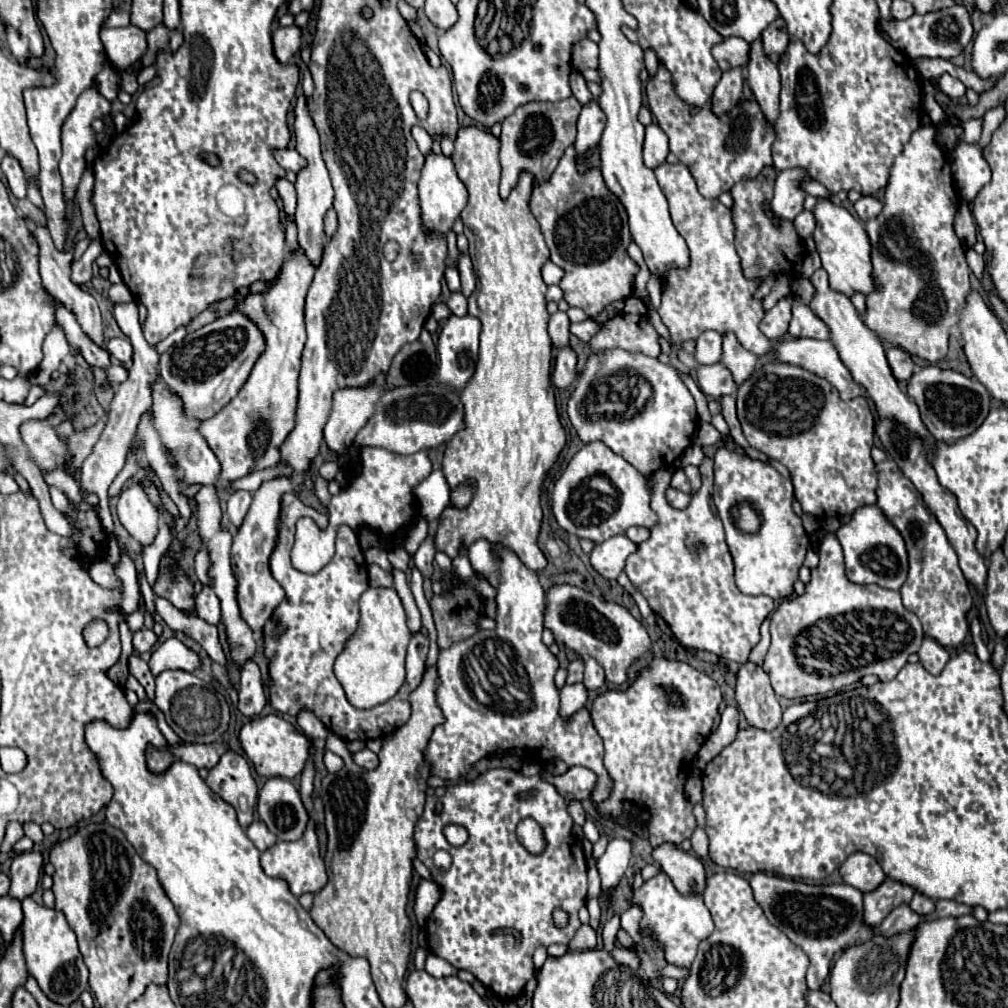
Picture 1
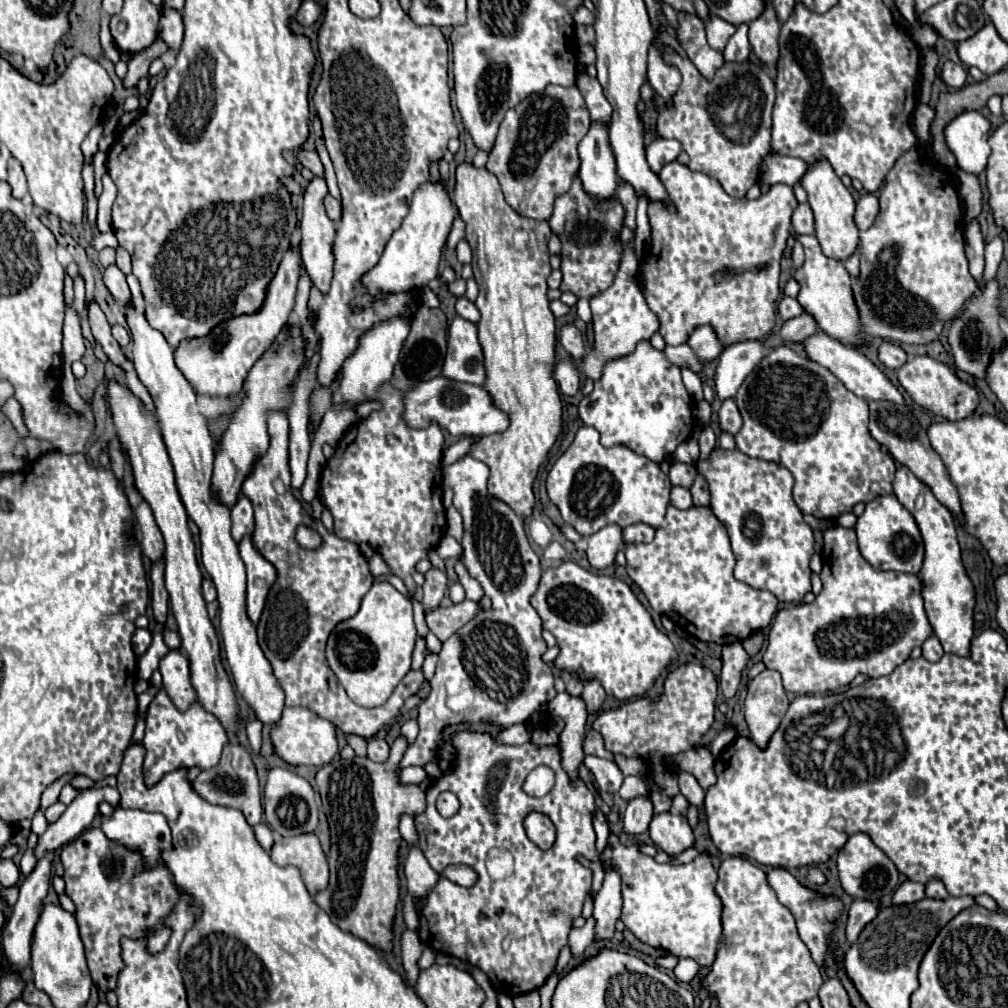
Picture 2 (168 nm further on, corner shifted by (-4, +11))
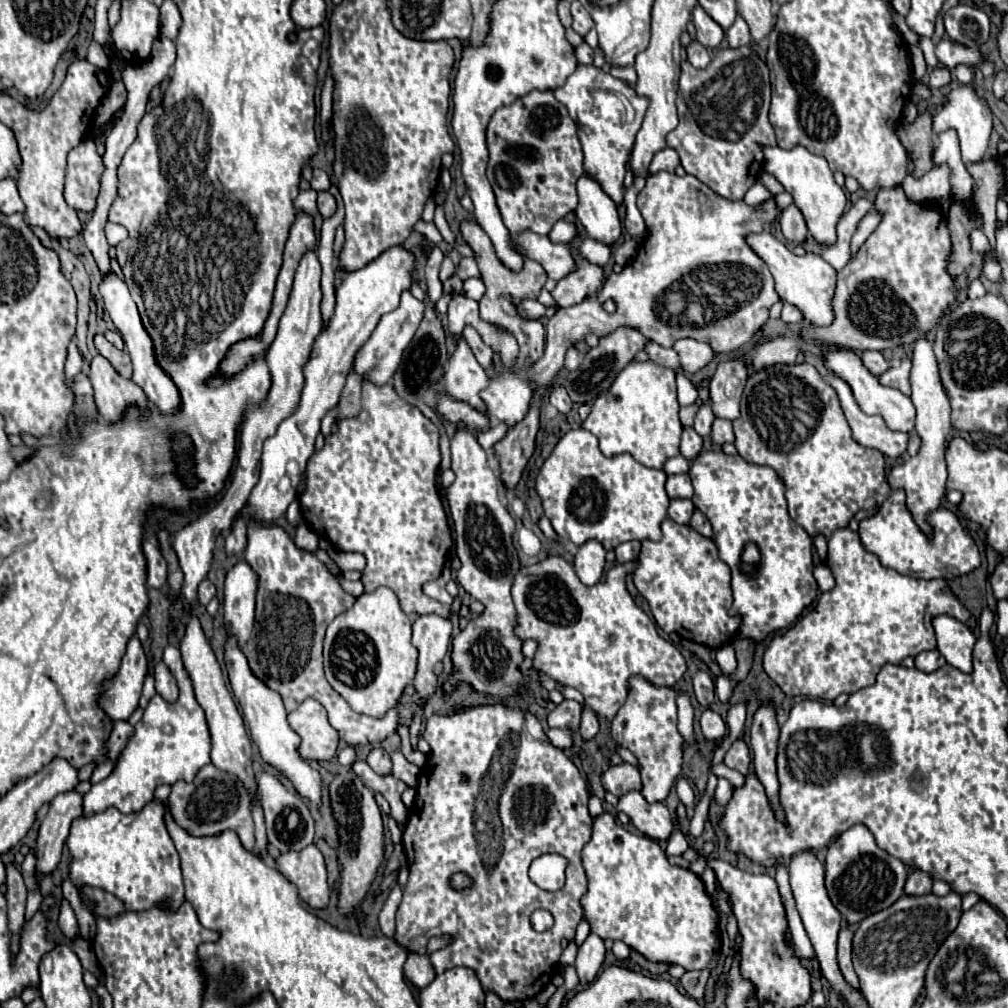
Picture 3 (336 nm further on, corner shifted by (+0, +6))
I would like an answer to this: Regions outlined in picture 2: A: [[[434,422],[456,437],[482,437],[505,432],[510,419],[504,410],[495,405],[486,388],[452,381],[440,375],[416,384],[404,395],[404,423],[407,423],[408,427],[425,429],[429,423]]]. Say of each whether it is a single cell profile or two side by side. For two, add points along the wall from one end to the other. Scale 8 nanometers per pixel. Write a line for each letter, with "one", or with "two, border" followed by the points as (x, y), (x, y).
A: one

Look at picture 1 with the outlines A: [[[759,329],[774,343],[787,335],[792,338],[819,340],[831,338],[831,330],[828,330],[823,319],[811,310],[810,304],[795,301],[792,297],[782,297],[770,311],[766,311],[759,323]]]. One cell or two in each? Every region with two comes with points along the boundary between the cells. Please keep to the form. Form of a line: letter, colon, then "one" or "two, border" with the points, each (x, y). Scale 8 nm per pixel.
A: two, border (794, 300), (791, 303), (791, 317), (787, 327), (788, 334)

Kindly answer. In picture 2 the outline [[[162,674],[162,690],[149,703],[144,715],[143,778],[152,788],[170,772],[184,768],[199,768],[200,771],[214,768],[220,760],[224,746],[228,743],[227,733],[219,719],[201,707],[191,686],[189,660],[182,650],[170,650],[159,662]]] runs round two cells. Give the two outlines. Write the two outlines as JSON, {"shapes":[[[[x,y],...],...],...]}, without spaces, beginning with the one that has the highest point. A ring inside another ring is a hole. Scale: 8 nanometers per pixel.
{"shapes":[[[[170,650],[159,662],[158,671],[162,674],[162,690],[169,695],[179,711],[185,711],[193,702],[198,702],[191,686],[189,660],[182,650]]],[[[163,690],[149,703],[144,715],[144,746],[143,778],[145,784],[152,788],[170,772],[184,768],[199,768],[200,771],[214,768],[220,760],[224,746],[228,743],[227,733],[219,719],[201,707],[198,702],[193,702],[185,711],[179,711],[173,705],[169,695]]]]}

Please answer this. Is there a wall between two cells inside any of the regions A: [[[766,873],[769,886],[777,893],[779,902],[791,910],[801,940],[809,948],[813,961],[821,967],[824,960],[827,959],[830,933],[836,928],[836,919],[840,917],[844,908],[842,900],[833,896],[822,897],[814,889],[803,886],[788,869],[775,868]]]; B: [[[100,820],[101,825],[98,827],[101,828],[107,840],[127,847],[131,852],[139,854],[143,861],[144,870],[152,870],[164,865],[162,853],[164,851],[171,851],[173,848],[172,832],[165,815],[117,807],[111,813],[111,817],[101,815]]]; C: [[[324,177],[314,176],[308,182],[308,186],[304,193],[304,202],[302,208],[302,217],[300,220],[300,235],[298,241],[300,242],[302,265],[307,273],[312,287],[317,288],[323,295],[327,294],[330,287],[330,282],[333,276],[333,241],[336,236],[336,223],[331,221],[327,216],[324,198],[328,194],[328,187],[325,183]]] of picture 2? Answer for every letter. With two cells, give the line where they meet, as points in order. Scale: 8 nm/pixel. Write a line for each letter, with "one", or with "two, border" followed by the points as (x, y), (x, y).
A: one
B: one
C: one

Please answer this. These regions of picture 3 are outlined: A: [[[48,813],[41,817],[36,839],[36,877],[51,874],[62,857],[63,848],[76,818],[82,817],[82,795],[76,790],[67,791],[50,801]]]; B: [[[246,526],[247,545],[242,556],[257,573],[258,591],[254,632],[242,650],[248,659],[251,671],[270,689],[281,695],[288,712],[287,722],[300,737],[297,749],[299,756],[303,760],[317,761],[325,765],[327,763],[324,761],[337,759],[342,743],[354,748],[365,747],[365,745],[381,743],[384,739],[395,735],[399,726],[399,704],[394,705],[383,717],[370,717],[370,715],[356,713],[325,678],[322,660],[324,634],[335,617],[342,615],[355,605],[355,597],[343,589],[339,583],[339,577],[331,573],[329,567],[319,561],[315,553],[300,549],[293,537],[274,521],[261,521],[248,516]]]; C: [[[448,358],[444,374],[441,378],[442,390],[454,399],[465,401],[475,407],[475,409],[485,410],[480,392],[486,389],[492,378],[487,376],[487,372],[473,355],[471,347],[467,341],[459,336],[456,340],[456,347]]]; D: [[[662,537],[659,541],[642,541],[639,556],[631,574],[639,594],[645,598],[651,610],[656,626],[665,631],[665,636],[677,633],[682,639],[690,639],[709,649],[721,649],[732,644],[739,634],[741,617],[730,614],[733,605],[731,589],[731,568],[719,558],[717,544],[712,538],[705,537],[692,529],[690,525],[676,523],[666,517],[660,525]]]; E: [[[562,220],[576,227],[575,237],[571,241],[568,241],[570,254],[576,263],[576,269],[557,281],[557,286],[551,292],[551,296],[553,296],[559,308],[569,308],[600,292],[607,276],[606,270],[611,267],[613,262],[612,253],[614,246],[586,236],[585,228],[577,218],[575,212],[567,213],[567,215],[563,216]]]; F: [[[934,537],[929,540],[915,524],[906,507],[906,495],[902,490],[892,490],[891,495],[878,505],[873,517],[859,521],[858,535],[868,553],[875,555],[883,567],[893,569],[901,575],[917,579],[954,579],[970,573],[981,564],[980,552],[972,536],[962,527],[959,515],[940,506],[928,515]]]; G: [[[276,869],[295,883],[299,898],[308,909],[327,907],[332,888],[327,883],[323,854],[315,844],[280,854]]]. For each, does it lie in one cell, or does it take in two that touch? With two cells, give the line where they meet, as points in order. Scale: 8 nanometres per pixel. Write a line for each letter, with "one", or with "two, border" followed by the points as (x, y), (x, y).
A: one
B: two, border (288, 712), (306, 698), (316, 700), (326, 711), (327, 719), (336, 730), (341, 743)
C: one
D: one
E: two, border (586, 236), (582, 240), (579, 252), (585, 258), (598, 264), (605, 270)
F: one
G: one

